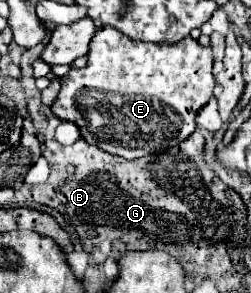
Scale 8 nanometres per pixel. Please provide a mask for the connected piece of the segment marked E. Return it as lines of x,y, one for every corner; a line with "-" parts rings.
98,27
86,57
86,67
70,67
70,71
62,77
62,89
50,107
52,115
60,121
72,121
78,125
82,137
90,145
124,159
138,159
182,143
196,129
196,113
212,97
212,49
200,45
190,35
174,45
154,45
134,41
110,27

